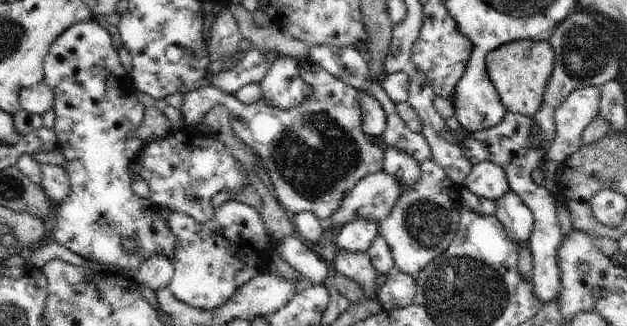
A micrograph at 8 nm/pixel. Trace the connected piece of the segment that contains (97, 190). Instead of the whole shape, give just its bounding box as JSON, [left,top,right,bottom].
[43,19,179,271]

